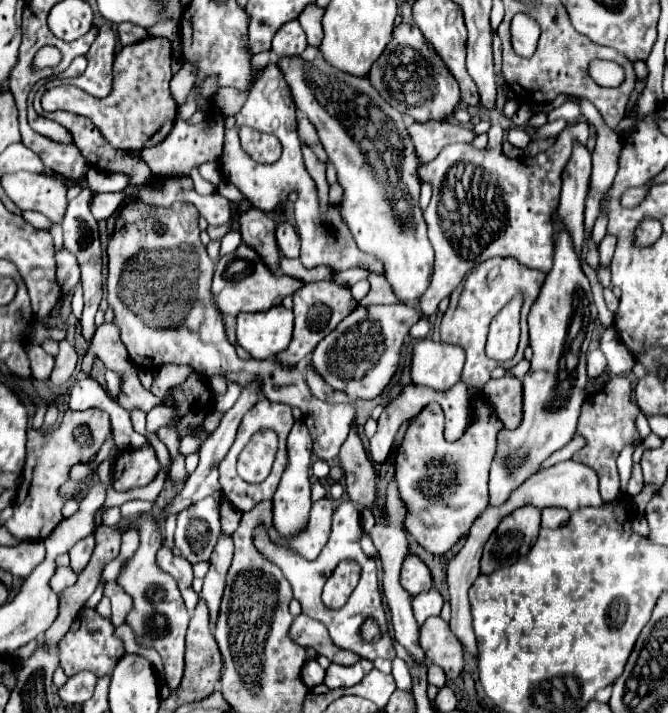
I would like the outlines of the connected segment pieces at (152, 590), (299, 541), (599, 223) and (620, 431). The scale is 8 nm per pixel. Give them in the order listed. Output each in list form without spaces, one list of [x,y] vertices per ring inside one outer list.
[[[141,513],[139,517],[133,517],[133,519],[123,517],[117,527],[121,533],[125,533],[129,529],[137,529],[139,541],[141,541],[137,553],[125,561],[125,565],[117,577],[117,583],[133,599],[133,607],[127,613],[125,623],[129,623],[129,627],[133,629],[137,643],[141,643],[143,647],[153,647],[161,655],[163,665],[165,665],[167,685],[171,691],[175,691],[177,685],[181,683],[181,677],[183,677],[185,631],[189,625],[189,613],[185,609],[185,603],[183,603],[183,597],[177,589],[175,579],[169,573],[161,571],[159,565],[155,563],[155,555],[157,555],[159,547],[163,545],[161,529],[149,513]]]
[[[329,497],[315,501],[311,507],[307,527],[295,539],[291,539],[287,545],[297,549],[305,559],[315,559],[329,539],[331,513],[333,513],[333,501]]]
[[[601,213],[595,221],[595,227],[593,227],[593,241],[599,243],[605,235],[607,235],[607,213]]]
[[[627,375],[611,377],[611,381],[599,393],[591,395],[585,401],[581,409],[579,425],[577,425],[577,433],[587,437],[587,447],[577,451],[573,455],[573,461],[593,467],[593,471],[599,477],[599,490],[605,503],[611,503],[613,499],[617,499],[617,493],[619,493],[619,473],[617,473],[615,459],[619,457],[621,449],[625,445],[639,447],[643,443],[643,437],[637,433],[637,425],[635,425],[635,419],[641,413],[641,409],[633,403],[631,391],[633,391],[633,381]]]

